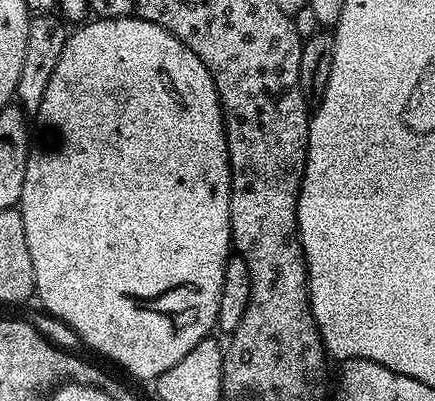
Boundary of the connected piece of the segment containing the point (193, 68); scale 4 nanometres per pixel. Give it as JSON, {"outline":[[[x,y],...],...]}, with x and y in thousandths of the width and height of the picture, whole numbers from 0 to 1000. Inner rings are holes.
{"outline":[[[310,40],[216,45],[172,70],[179,72],[172,80],[168,72],[154,87],[147,125],[138,135],[138,155],[129,155],[129,175],[120,175],[120,197],[110,204],[110,224],[101,224],[101,244],[92,244],[83,297],[87,297],[87,319],[97,327],[97,352],[90,359],[85,352],[71,367],[69,392],[60,397],[55,464],[37,511],[41,529],[55,544],[55,594],[64,594],[64,633],[74,633],[83,748],[90,748],[129,796],[145,798],[211,875],[228,878],[230,885],[246,888],[253,898],[264,898],[285,925],[301,928],[303,935],[320,938],[322,945],[338,948],[338,953],[352,953],[361,948],[368,933],[377,933],[377,923],[405,913],[405,903],[414,903],[414,893],[423,893],[423,883],[432,883],[432,873],[441,873],[441,863],[451,863],[451,853],[476,845],[494,825],[501,805],[506,713],[515,713],[515,663],[520,648],[533,636],[529,594],[529,397],[520,372],[520,307],[510,302],[510,257],[501,242],[497,214],[487,204],[487,185],[469,165],[469,155],[460,155],[460,145],[451,145],[451,135],[441,135],[441,125],[432,125],[432,115],[423,115],[423,105],[414,105],[414,95],[405,95],[386,75]]]}

